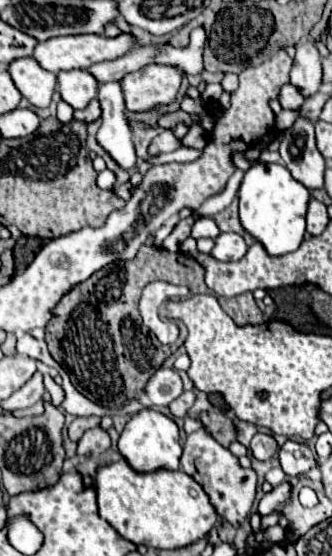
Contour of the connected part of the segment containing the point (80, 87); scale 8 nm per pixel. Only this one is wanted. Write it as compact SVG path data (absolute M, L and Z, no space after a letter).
M83 69L61 71L57 75L57 81L59 81L59 93L63 101L67 101L73 109L85 109L89 101L97 97L99 83L89 71Z

